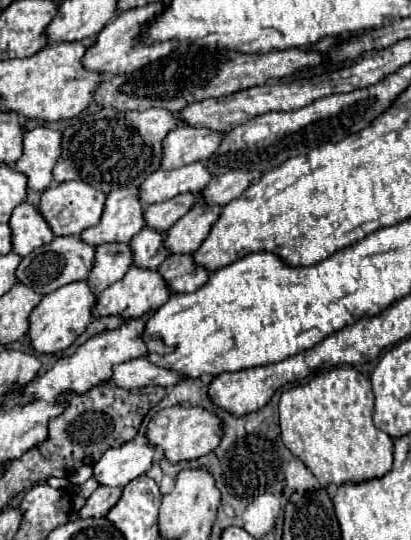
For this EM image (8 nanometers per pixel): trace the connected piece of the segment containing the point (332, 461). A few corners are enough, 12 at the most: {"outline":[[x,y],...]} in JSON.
{"outline":[[334,367],[280,397],[282,441],[322,487],[392,469],[370,381]]}

